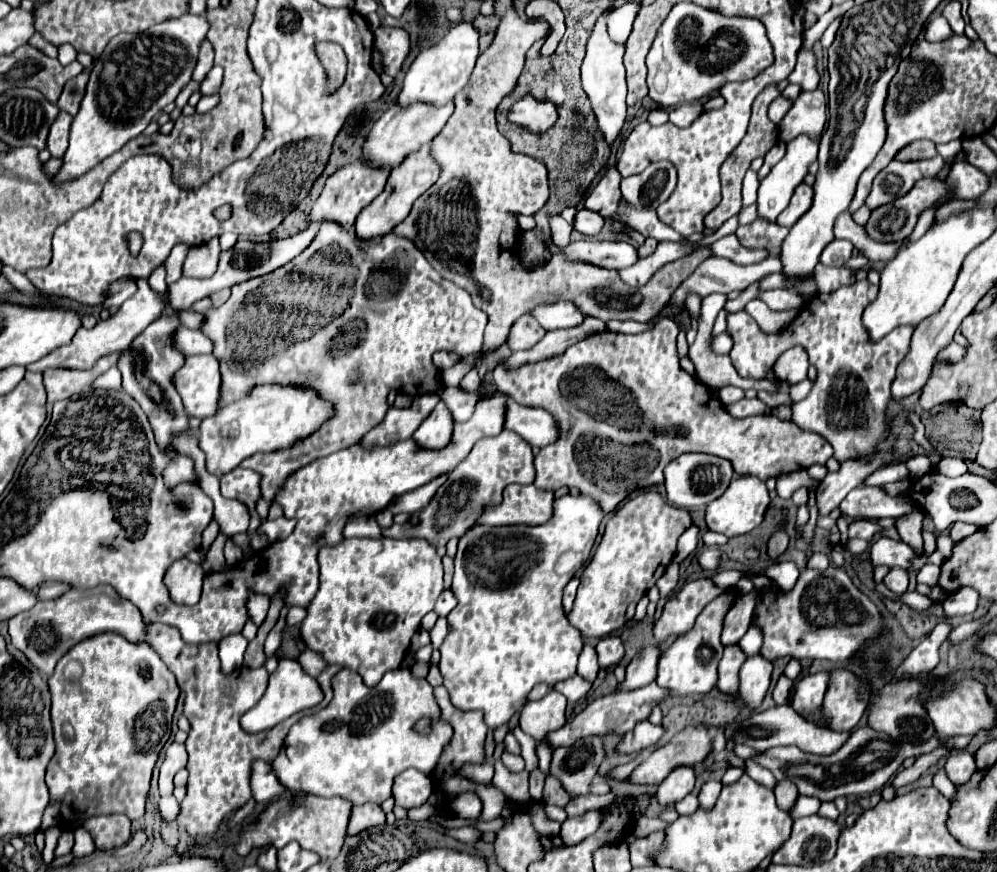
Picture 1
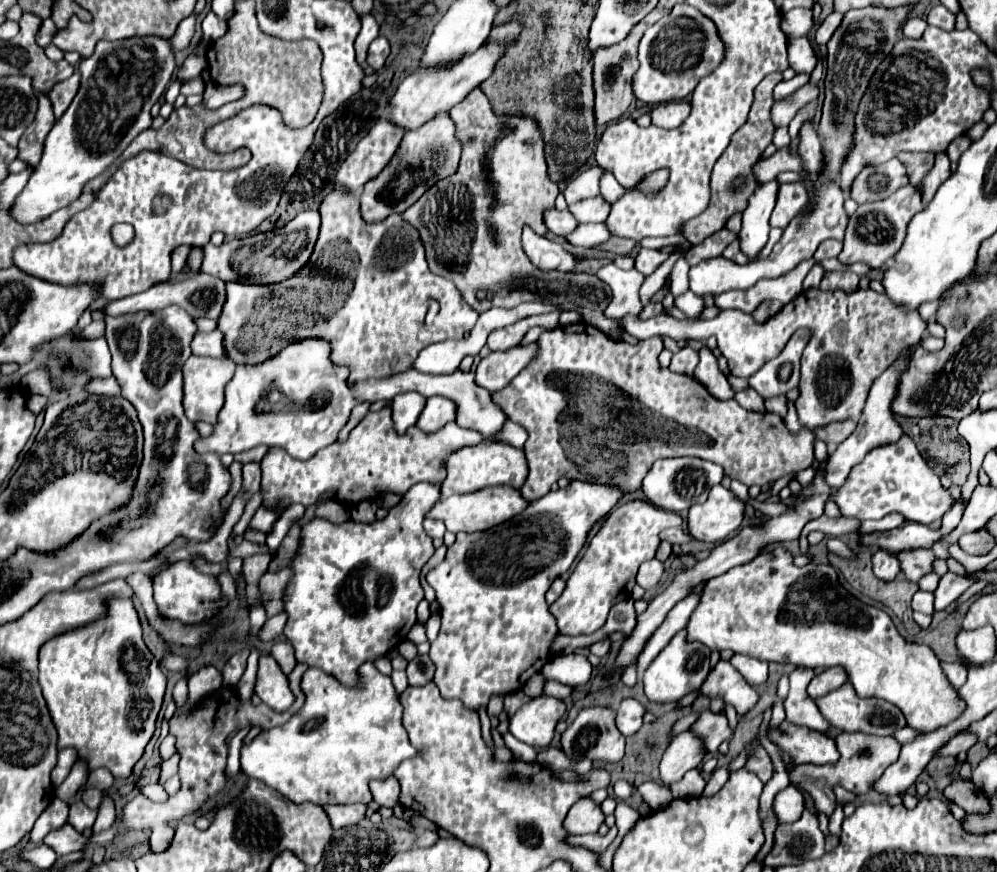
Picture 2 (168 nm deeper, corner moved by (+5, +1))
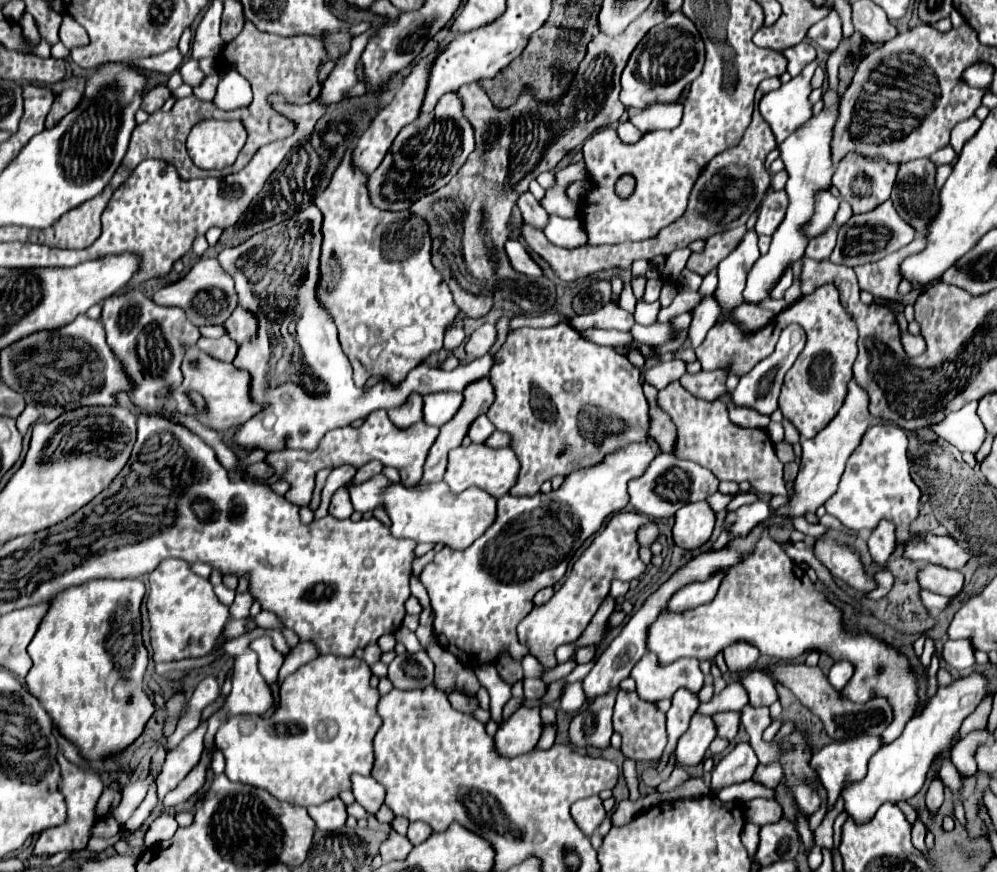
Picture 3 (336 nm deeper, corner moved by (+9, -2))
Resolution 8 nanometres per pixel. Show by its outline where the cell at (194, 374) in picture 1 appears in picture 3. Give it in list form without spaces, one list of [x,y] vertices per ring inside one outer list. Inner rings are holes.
[[[192,347],[186,351],[186,357],[182,361],[182,373],[184,373],[184,381],[182,385],[174,391],[174,401],[176,401],[176,409],[182,415],[192,415],[196,417],[202,425],[206,425],[208,429],[226,433],[232,427],[240,427],[244,421],[248,421],[254,413],[258,413],[258,405],[252,403],[248,391],[250,391],[250,375],[246,371],[236,369],[232,363],[222,363],[212,359],[210,355],[202,353],[198,347]],[[190,391],[196,391],[204,397],[206,405],[202,409],[198,409],[192,401],[190,401]]]

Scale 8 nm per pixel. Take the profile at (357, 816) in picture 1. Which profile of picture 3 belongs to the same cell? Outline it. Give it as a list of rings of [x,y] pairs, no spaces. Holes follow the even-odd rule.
[[[336,797],[334,801],[326,801],[318,807],[308,807],[310,817],[316,821],[318,829],[324,831],[336,831],[340,827],[344,827],[348,813],[346,813],[346,805],[340,797]]]

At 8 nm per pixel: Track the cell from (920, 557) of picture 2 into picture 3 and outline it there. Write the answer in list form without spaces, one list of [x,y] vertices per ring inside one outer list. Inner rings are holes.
[[[926,565],[918,571],[918,583],[922,589],[930,589],[938,595],[958,595],[964,585],[964,575],[960,571],[946,569],[942,565]]]

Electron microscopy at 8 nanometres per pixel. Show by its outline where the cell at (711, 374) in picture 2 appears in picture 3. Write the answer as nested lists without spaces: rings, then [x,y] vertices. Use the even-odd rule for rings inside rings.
[[[722,395],[718,401],[726,403],[726,407],[728,407],[728,411],[730,411],[730,419],[732,419],[734,423],[738,423],[738,425],[762,427],[762,429],[766,429],[768,423],[770,423],[770,417],[768,417],[768,415],[762,415],[762,413],[758,413],[758,411],[752,409],[752,407],[738,407],[738,405],[732,401],[730,395]]]

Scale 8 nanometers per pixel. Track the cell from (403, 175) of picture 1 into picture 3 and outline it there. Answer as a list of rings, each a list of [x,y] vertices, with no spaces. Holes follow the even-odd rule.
[[[446,93],[446,97],[438,101],[434,113],[428,113],[426,117],[418,115],[416,121],[398,133],[380,167],[368,177],[372,205],[382,211],[410,209],[410,205],[420,197],[448,185],[472,151],[474,129],[468,125],[466,117],[462,117],[462,103],[458,101],[458,95]]]

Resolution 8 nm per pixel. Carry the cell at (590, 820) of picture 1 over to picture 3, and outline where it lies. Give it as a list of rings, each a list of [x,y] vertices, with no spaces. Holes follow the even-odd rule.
[[[600,797],[580,799],[580,801],[576,801],[572,805],[572,819],[582,829],[582,833],[588,835],[588,837],[604,821],[604,817],[606,817],[606,811],[602,807],[602,799]]]

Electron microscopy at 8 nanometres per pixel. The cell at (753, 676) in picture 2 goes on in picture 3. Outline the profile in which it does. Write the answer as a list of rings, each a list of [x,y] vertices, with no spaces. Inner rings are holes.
[[[746,643],[730,645],[724,651],[724,661],[726,661],[730,673],[746,673],[746,671],[750,671],[756,665],[758,657],[760,657],[758,649],[754,649],[754,645],[746,645]]]

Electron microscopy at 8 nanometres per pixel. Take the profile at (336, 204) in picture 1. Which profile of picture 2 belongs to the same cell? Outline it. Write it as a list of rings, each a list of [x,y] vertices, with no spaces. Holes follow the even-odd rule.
[[[378,120],[376,126],[358,142],[356,150],[342,162],[336,180],[350,192],[362,190],[362,186],[376,178],[390,162],[404,132],[390,120]]]

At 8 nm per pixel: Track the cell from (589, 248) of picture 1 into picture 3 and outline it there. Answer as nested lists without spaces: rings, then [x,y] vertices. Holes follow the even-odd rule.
[[[510,239],[506,243],[506,253],[514,265],[514,269],[522,275],[528,275],[528,277],[542,277],[544,271],[542,267],[530,257],[530,253],[526,251],[526,247],[522,245],[522,241],[518,239]]]

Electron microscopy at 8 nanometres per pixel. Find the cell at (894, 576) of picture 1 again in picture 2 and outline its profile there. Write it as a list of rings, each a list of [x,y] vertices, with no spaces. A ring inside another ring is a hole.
[[[878,550],[874,556],[872,556],[872,562],[874,562],[874,574],[880,578],[880,580],[894,580],[900,572],[900,562],[898,558],[890,552],[890,550]]]

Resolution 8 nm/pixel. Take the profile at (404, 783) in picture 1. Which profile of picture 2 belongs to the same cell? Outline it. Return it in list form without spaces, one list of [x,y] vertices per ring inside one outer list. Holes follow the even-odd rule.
[[[394,776],[384,778],[384,780],[370,780],[370,792],[372,792],[372,800],[376,804],[386,806],[386,808],[394,808],[398,804],[400,786]]]

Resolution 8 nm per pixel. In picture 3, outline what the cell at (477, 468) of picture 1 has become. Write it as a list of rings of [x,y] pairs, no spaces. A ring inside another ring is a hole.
[[[472,443],[468,447],[458,447],[450,451],[444,479],[452,493],[462,493],[464,489],[476,485],[494,497],[502,497],[510,491],[510,487],[516,485],[518,473],[520,473],[520,461],[512,449],[490,449],[490,447]]]

